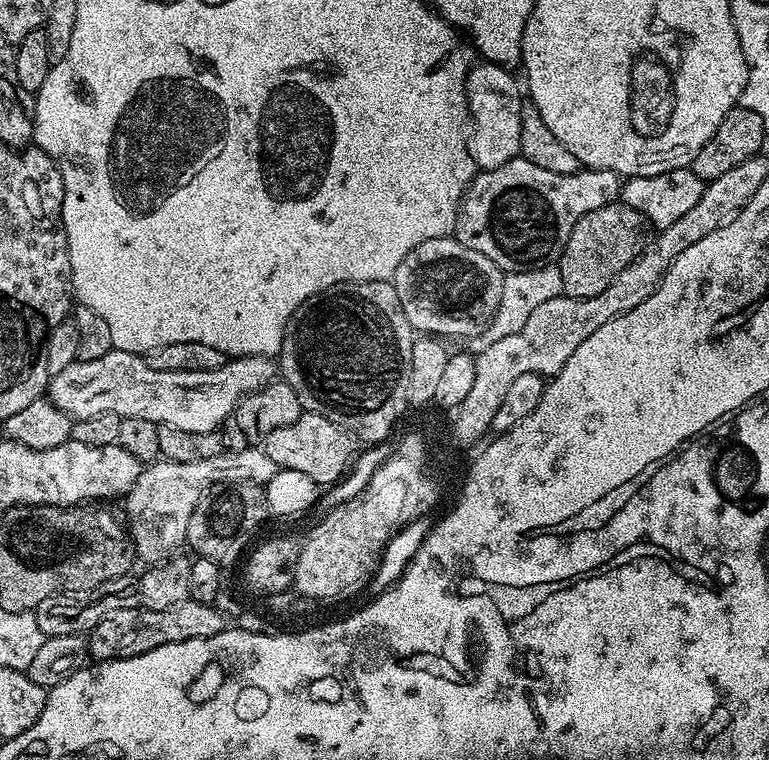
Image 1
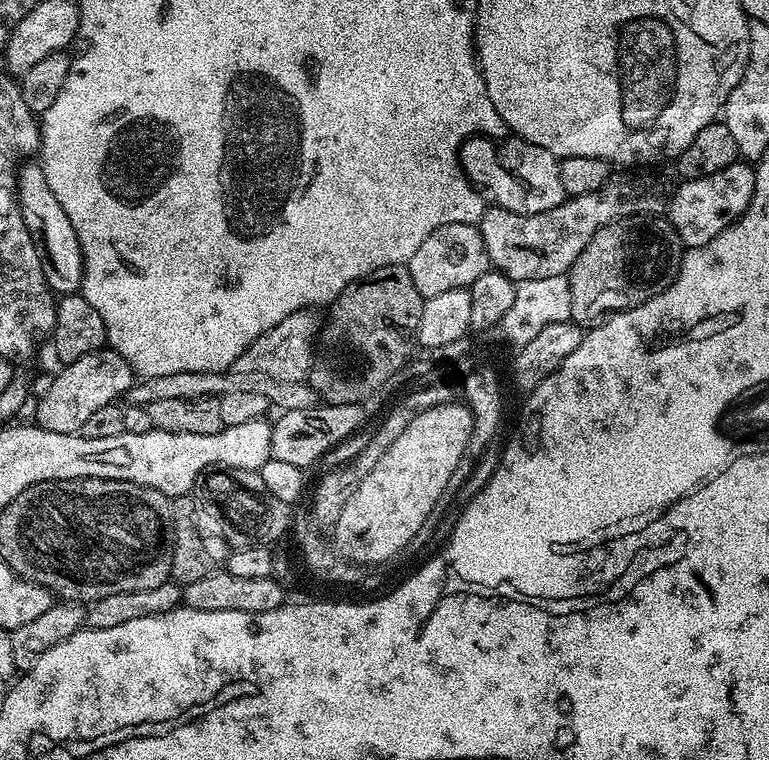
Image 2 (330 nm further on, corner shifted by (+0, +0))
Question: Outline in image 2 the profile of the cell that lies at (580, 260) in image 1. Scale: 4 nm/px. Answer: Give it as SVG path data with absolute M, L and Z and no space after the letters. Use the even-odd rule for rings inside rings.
M663 215L623 216L620 220L609 220L606 226L596 231L590 242L586 242L586 250L578 254L578 258L566 273L570 282L572 323L592 326L613 312L636 308L639 304L646 303L651 296L665 292L678 274L685 251L685 246L678 238L674 226Z

